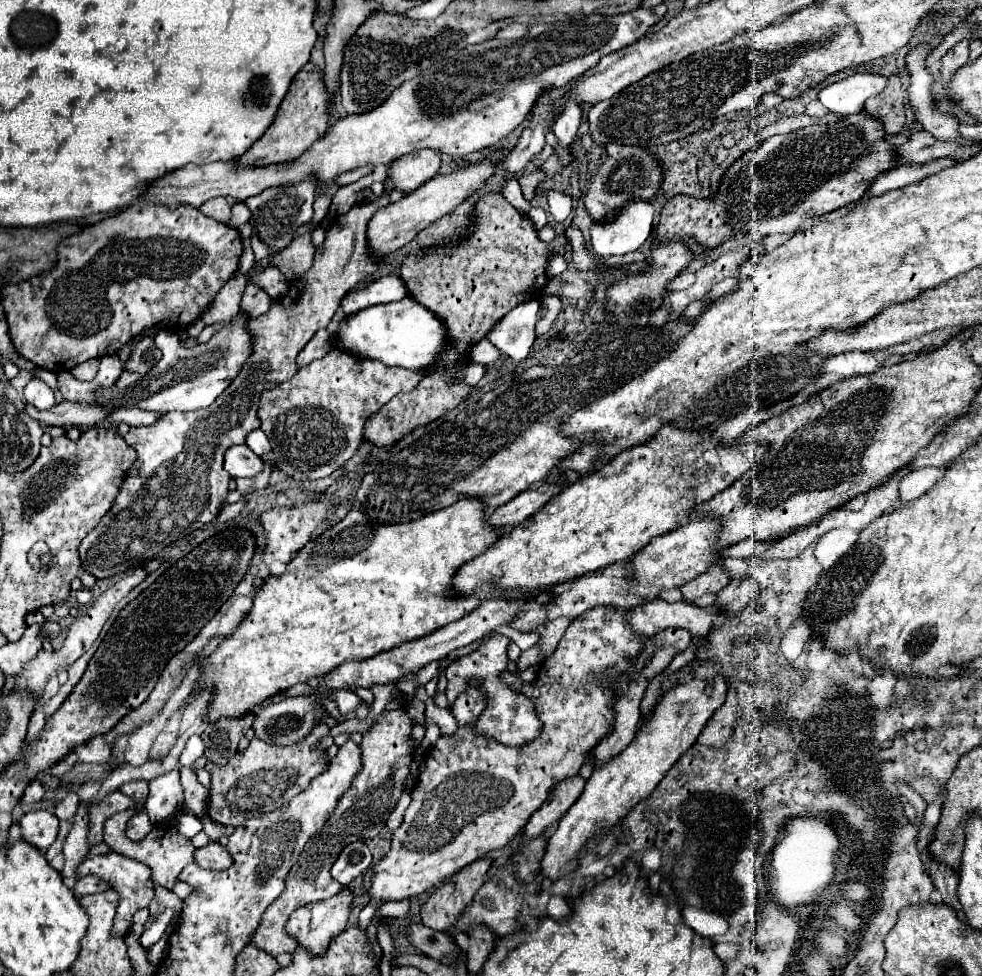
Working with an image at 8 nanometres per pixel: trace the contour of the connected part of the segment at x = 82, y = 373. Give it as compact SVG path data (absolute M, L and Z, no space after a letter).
M89 359L89 361L73 367L71 373L79 381L93 381L95 375L97 375L97 367L99 367L99 359Z

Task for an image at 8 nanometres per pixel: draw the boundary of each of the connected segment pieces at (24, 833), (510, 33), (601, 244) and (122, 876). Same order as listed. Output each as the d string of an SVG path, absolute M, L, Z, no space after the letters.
M39 809L39 811L25 813L19 819L19 825L21 825L21 841L35 845L39 851L47 851L47 847L57 837L59 821L47 809Z
M515 23L515 25L509 25L509 27L501 29L501 31L497 33L497 39L521 39L521 37L527 35L527 31L529 31L529 25L525 25L525 23Z
M633 199L621 207L619 215L605 223L591 223L591 247L597 255L625 255L637 251L653 231L653 205Z
M107 853L107 855L99 855L99 857L91 857L91 859L83 859L83 863L77 867L77 877L85 877L85 875L97 875L101 879L105 879L117 893L119 893L119 904L115 915L115 933L125 935L131 929L131 919L133 915L147 907L155 895L153 891L153 881L151 881L151 871L145 863L129 859L125 855L119 853Z

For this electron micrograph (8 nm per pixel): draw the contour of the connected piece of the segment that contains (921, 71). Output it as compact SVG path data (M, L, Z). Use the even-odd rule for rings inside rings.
M927 43L917 45L905 57L907 73L909 73L909 103L915 115L915 123L921 125L935 139L951 143L951 139L959 139L959 121L955 115L941 113L937 103L933 101L933 75L925 67L925 59L931 55L931 47Z

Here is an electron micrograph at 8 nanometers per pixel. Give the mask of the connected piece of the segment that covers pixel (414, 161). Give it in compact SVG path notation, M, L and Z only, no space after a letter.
M421 149L421 151L413 151L413 153L403 155L401 159L393 161L389 177L395 181L397 189L411 193L419 185L429 181L439 171L439 167L441 167L439 153Z

